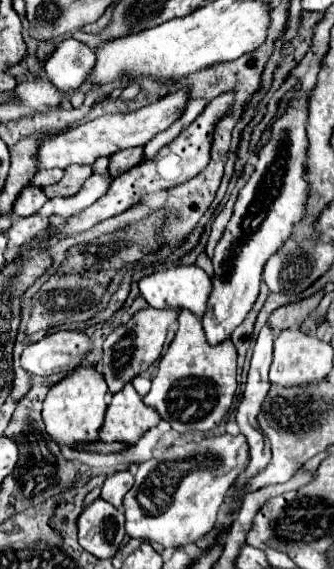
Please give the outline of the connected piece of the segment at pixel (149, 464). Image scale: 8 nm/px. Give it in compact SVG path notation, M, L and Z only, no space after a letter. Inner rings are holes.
M222 434L202 442L174 444L160 458L142 462L136 470L136 482L122 502L128 536L144 538L166 550L196 544L214 528L220 502L224 502L234 478L246 470L248 460L246 438Z

